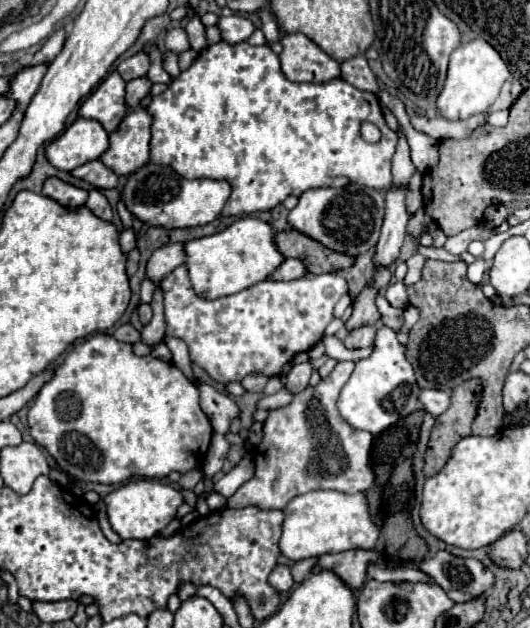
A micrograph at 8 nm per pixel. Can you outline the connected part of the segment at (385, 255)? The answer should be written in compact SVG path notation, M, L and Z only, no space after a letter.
M399 187L395 191L385 193L387 213L385 213L385 223L381 227L379 241L375 245L373 271L381 267L389 269L399 257L399 251L405 239L405 227L409 221L409 215L405 211L405 193L407 193L407 187Z

